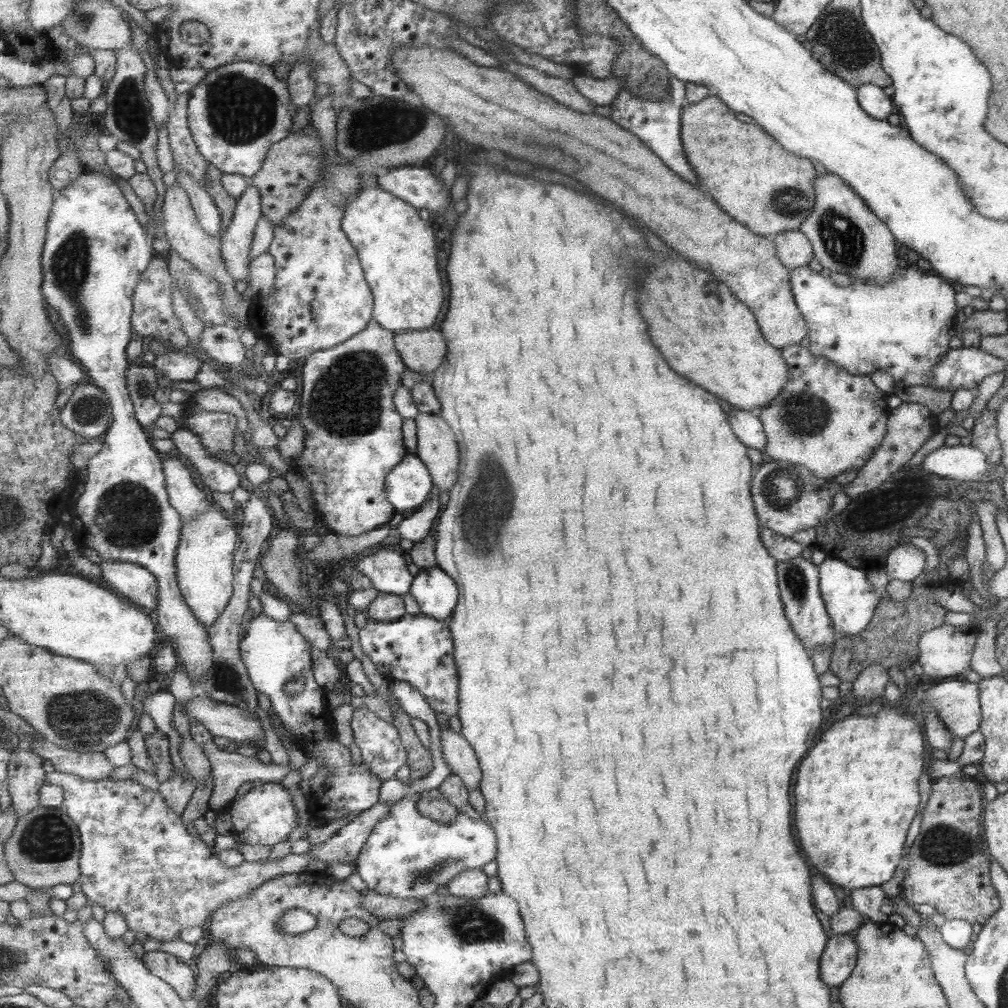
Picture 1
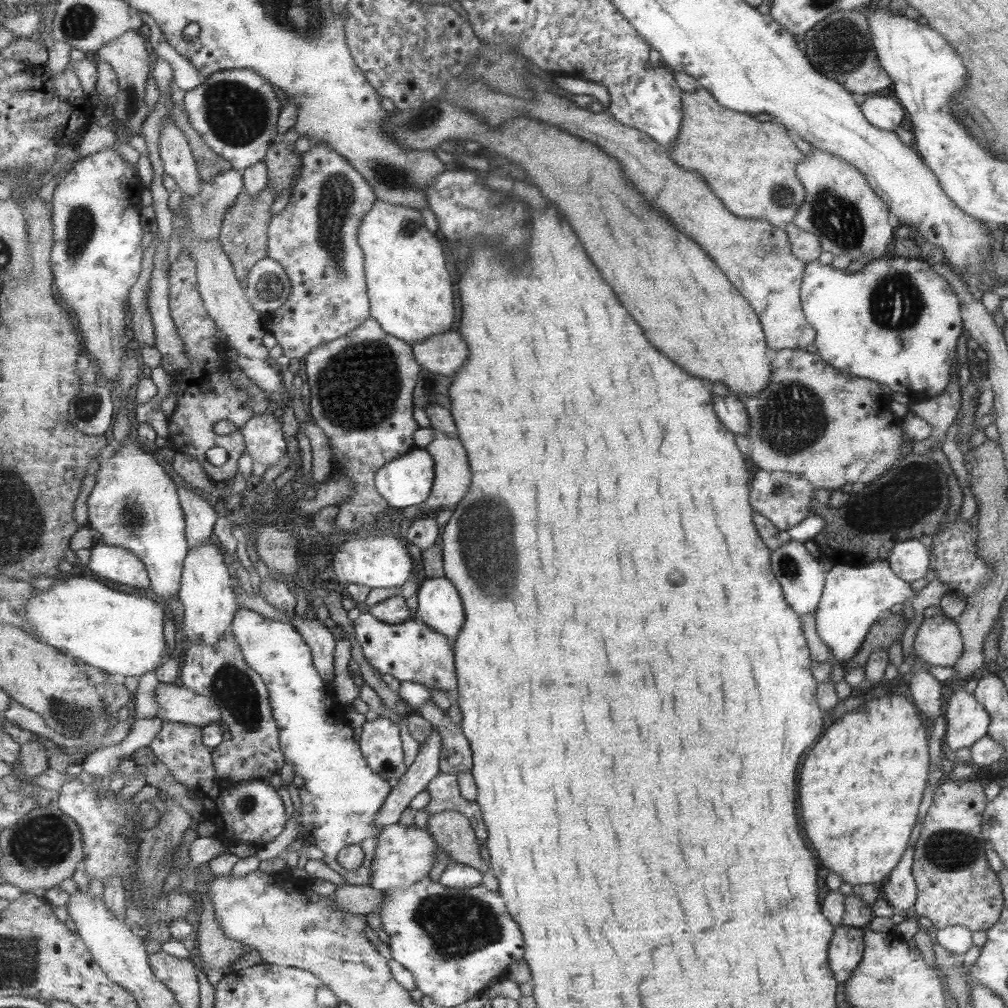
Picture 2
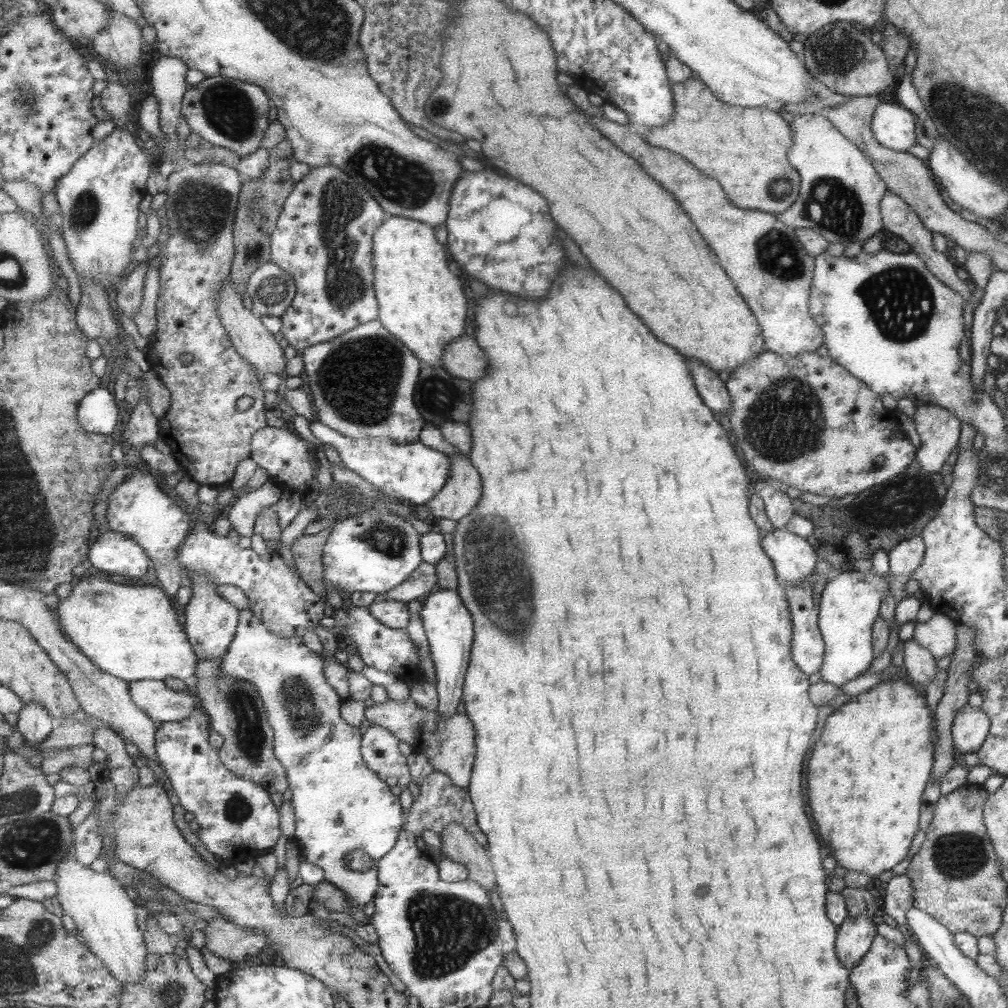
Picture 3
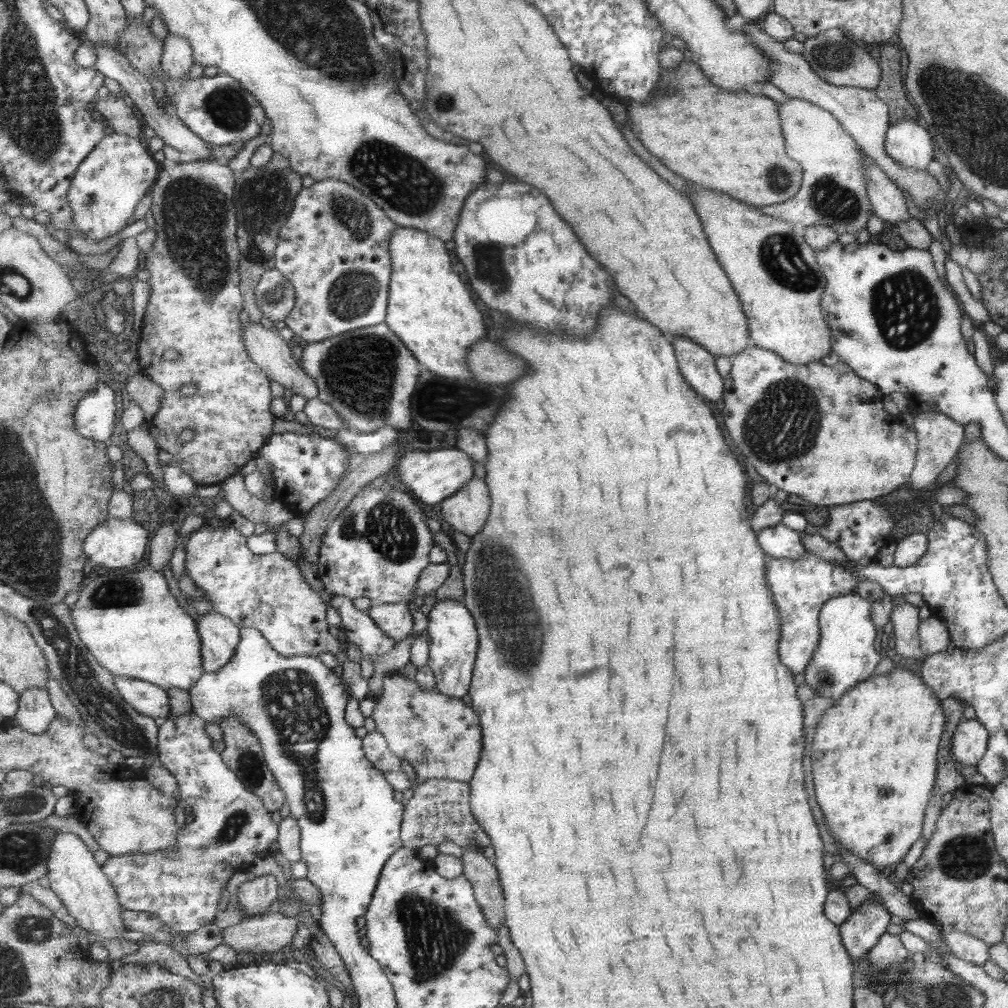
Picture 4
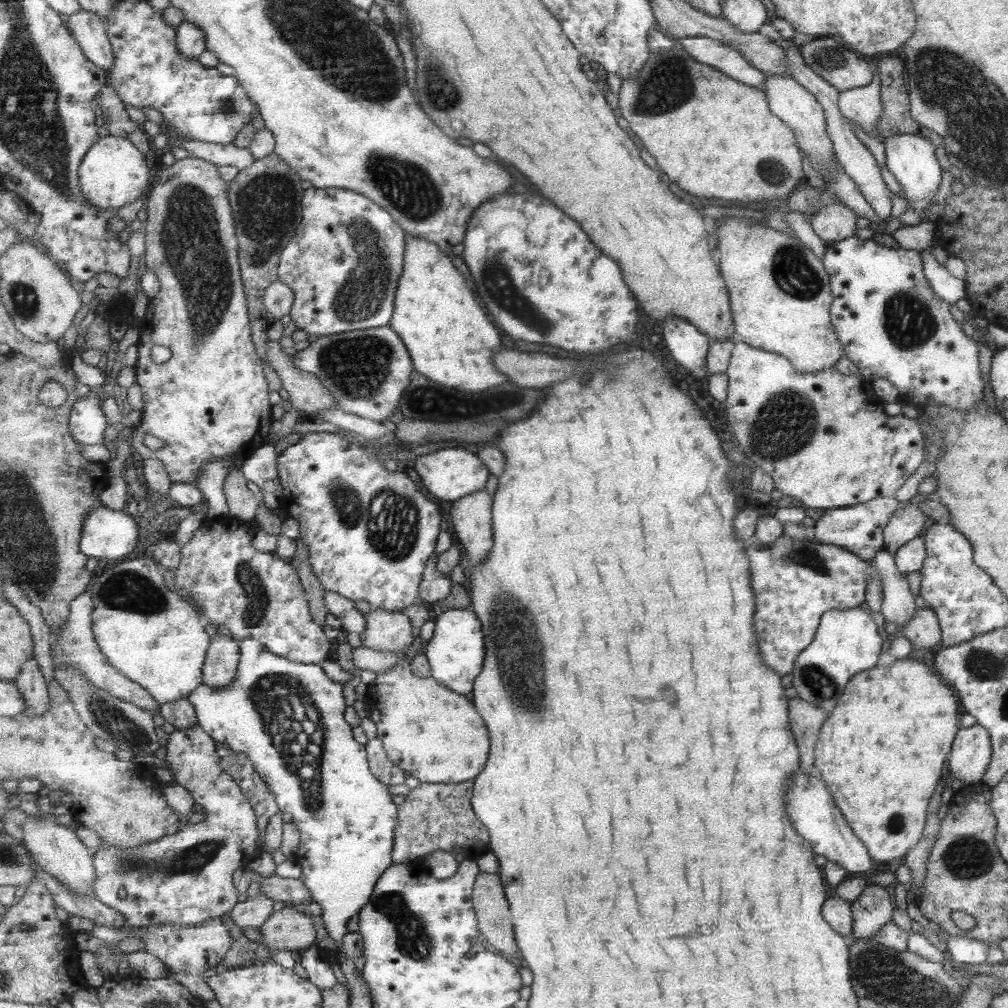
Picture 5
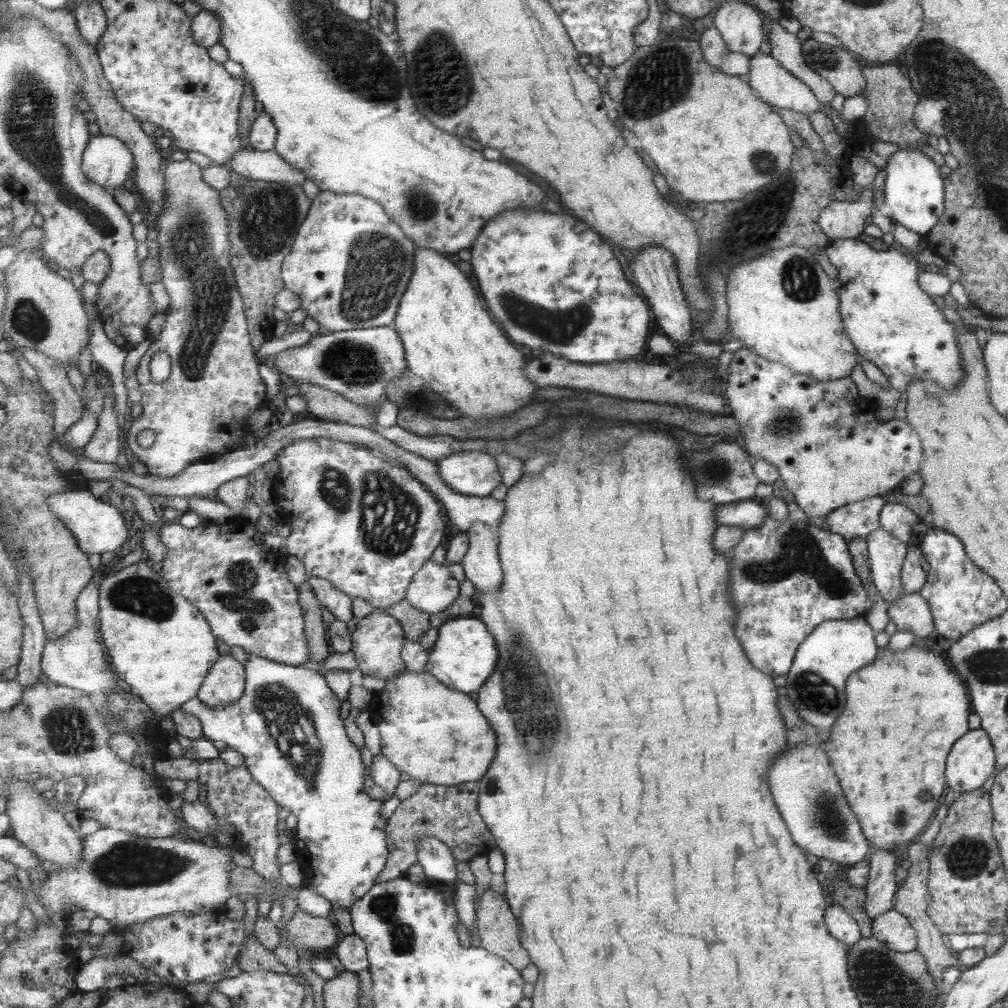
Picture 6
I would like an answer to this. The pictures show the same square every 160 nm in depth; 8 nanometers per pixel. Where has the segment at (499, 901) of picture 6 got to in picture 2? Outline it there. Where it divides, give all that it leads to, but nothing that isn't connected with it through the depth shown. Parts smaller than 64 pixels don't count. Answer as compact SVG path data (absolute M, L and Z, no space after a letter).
M443 811L428 818L428 830L443 847L443 850L457 862L471 865L482 873L489 870L479 853L480 843L472 823L464 813Z

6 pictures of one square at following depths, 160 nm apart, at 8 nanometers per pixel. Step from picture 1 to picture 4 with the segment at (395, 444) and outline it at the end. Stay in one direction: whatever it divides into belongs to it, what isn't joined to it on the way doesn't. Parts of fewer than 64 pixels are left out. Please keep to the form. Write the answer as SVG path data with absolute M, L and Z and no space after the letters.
M386 322L351 330L323 342L304 344L301 361L304 370L312 375L321 389L318 397L332 406L351 429L369 434L385 426L392 426L404 435L420 430L414 422L412 398L424 367Z

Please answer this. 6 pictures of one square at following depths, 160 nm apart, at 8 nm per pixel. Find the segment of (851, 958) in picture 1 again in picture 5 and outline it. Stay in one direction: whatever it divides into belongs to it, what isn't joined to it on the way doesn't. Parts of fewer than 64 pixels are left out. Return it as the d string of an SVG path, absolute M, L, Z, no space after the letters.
M867 885L851 903L850 911L852 921L848 941L869 940L888 924L893 914L891 898L879 885Z

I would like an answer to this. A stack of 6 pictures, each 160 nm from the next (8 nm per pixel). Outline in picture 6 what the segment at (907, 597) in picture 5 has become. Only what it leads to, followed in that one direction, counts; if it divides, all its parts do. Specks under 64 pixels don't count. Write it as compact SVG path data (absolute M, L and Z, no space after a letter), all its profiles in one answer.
M880 528L866 538L869 568L876 594L884 603L892 604L902 593L900 570L907 545Z

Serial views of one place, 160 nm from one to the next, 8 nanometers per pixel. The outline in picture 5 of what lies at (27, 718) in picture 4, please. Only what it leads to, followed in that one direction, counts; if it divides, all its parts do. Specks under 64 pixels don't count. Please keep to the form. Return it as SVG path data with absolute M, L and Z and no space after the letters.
M32 658L23 665L16 685L21 695L24 695L31 715L41 717L49 711L49 707L51 707L50 686L47 684L45 676L41 674L37 660Z

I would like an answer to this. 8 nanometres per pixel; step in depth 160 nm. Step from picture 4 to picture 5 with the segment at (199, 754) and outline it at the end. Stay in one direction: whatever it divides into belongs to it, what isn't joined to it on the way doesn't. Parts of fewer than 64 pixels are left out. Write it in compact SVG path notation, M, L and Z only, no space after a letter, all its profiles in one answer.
M197 725L187 730L175 729L166 746L164 761L169 763L175 781L190 790L196 803L202 806L202 816L189 821L174 836L137 847L121 848L102 844L95 852L94 863L98 874L95 896L124 914L131 926L167 923L197 926L230 913L239 902L239 892L233 884L235 870L249 866L264 853L259 842L261 832L255 809L233 776L225 772L221 765L222 758L217 754L218 745L211 735Z

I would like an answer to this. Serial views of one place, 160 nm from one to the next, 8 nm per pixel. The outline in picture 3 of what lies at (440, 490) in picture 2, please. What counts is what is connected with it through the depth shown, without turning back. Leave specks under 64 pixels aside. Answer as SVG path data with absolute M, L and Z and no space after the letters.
M464 453L448 455L452 459L452 475L448 485L425 504L428 512L437 518L460 521L481 500L484 490L481 473Z

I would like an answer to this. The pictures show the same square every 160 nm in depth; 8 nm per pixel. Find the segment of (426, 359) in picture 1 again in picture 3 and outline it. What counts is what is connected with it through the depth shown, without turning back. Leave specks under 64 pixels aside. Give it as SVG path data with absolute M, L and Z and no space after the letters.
M469 336L459 337L455 342L451 342L442 358L444 367L449 373L471 382L485 378L489 361L487 353L481 350L477 339Z

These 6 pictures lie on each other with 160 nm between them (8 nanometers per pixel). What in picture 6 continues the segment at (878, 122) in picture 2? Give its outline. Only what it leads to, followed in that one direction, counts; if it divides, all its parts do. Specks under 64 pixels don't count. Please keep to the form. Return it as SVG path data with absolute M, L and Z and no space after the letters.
M898 148L886 158L883 169L885 179L882 214L919 237L928 234L944 215L943 178L941 174L937 174L936 163L919 151Z

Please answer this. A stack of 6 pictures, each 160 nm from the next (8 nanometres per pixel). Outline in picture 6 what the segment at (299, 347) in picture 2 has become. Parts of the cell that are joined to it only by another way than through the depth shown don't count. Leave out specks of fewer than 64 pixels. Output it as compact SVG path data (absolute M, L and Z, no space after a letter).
M320 191L312 200L312 209L301 226L292 253L285 258L282 279L286 289L301 298L306 316L332 333L346 330L395 326L401 299L412 282L416 270L416 244L399 224L371 198L360 194L337 194Z

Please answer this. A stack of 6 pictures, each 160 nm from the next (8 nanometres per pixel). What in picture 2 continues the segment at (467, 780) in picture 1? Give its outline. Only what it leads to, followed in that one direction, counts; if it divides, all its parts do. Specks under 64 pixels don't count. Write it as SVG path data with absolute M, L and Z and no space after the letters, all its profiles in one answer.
M433 700L423 705L417 714L429 721L432 727L437 727L441 731L443 752L441 752L440 772L453 775L472 772L473 750L461 726L455 724L447 716L447 712L443 711L437 703L433 703Z

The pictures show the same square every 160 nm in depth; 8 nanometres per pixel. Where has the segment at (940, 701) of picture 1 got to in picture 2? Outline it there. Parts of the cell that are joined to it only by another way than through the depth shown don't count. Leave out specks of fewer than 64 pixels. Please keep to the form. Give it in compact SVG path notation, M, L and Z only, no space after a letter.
M957 687L945 702L946 730L942 742L951 750L969 748L988 733L991 718L973 694Z

